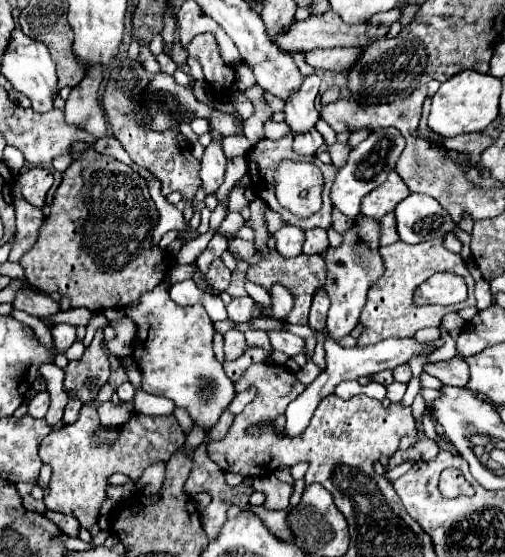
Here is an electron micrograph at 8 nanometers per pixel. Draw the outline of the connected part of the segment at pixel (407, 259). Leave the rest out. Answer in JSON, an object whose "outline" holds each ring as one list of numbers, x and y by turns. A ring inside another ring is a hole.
{"outline":[[445,237,417,243,417,245,397,241,393,245,379,249,381,259,385,259,385,273,373,283,373,289,369,289,369,297,367,297,365,309,359,319,365,325,365,333,359,337,359,345,371,345,371,343,377,343,389,337,413,337,417,329,439,327,443,315,477,303,473,295,475,279,469,277,469,269,465,261,461,259,461,255,451,253,443,247,443,239],[439,271,453,271,457,275,463,275,463,279,467,281,467,289,469,289,467,301,463,301,461,305,453,305,453,307,451,305,415,305,413,303,415,289,421,283,425,283,433,273,439,273]]}

